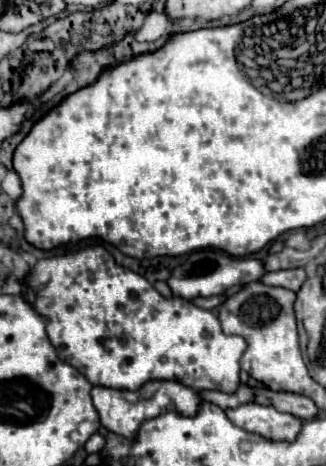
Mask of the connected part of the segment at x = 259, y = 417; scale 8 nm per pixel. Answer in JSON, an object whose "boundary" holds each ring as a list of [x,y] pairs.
{"boundary":[[[242,403],[236,409],[226,411],[228,419],[240,429],[252,431],[268,441],[288,441],[292,443],[300,429],[302,421],[290,413],[280,413],[270,405],[260,403]]]}

